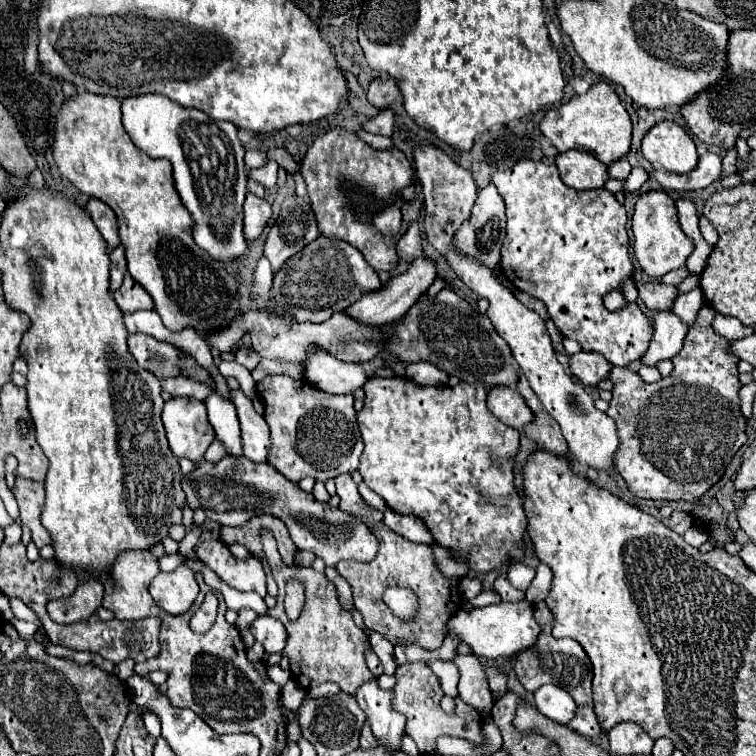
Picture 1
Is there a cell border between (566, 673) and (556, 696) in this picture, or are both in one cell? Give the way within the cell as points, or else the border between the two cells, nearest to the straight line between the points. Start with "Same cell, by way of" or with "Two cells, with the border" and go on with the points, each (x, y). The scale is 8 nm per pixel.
Two cells, with the border (534, 692), (547, 684), (559, 685), (566, 689), (577, 703), (575, 717), (567, 725)

